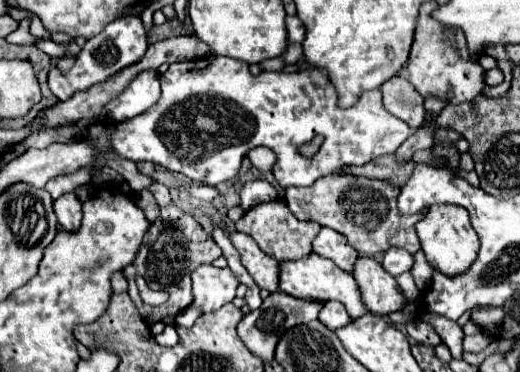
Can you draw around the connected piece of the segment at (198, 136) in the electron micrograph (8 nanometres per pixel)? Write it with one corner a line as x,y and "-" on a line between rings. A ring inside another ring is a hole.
215,53
199,61
169,65
169,69
161,75
161,99
157,105
127,121
105,121
103,127
107,127
109,133
107,149
111,153
131,161
153,161
207,185
217,185
235,177
247,151
257,145
265,145
277,155
273,175
281,187
305,187
343,165
363,165
383,155
383,151
395,151
407,137
417,133
417,129
385,111
379,89
365,91
353,107
339,109
337,93
323,69
305,69
297,73
261,71
257,77
253,77
247,63
231,57
219,57
-
315,135
323,135
319,151
311,157
301,155
299,145
311,143

